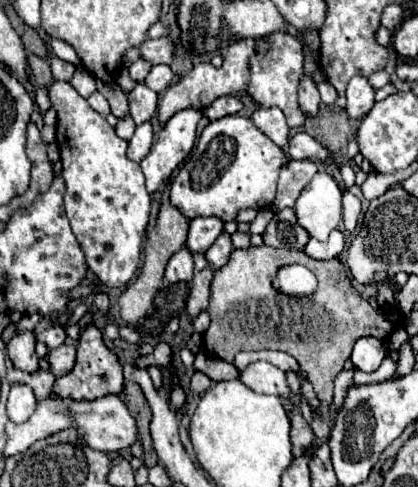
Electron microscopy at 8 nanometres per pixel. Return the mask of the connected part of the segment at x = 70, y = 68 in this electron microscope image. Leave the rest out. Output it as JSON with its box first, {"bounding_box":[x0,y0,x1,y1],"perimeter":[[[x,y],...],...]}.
{"bounding_box":[49,56,77,82],"perimeter":[[[51,56],[49,62],[51,62],[51,72],[53,72],[53,78],[55,78],[55,80],[69,82],[69,80],[73,78],[75,70],[77,70],[73,64],[69,64],[69,62],[65,62],[65,60],[57,58],[57,56]]]}

